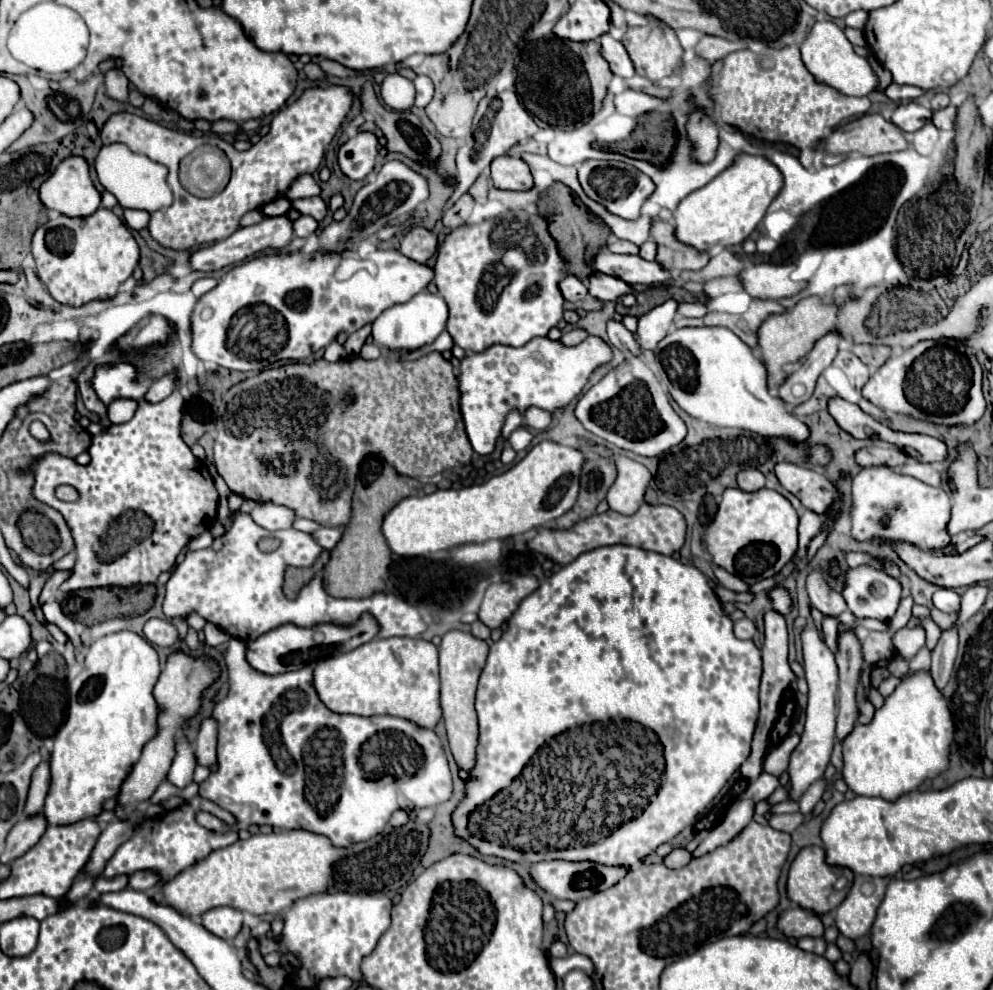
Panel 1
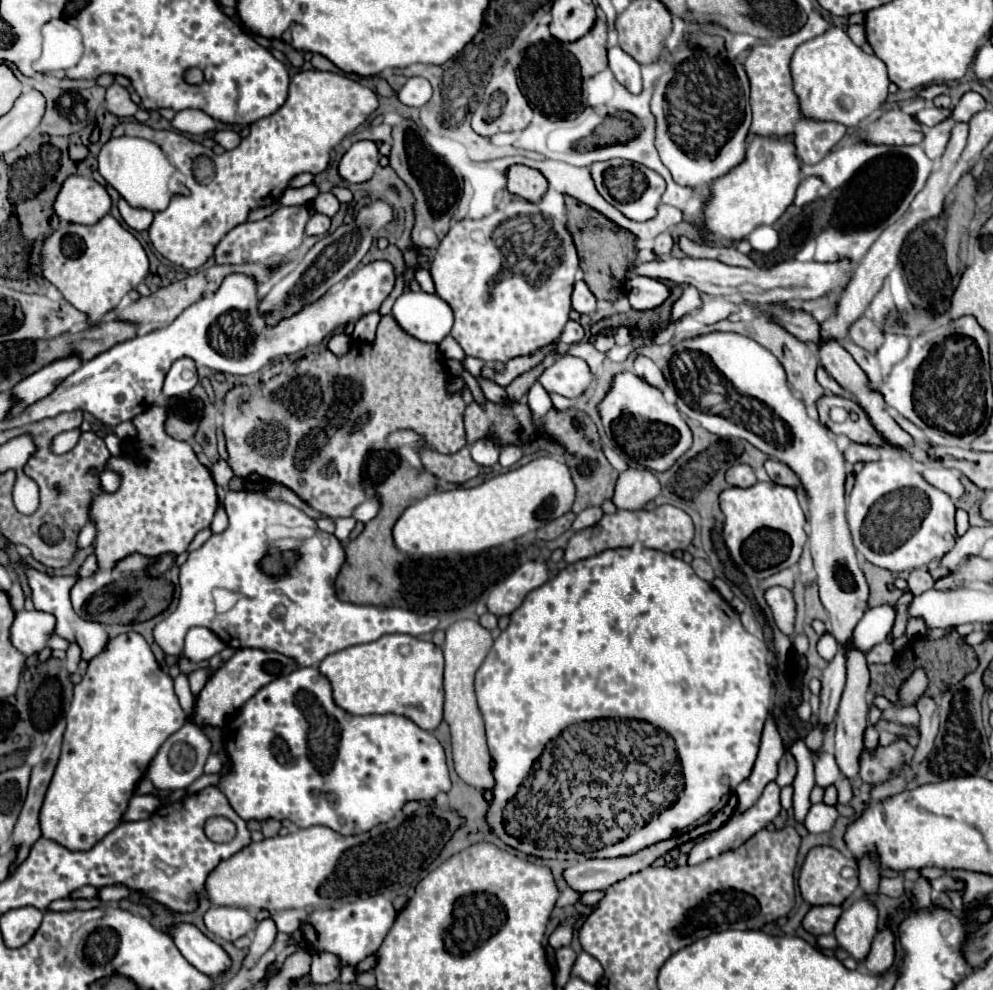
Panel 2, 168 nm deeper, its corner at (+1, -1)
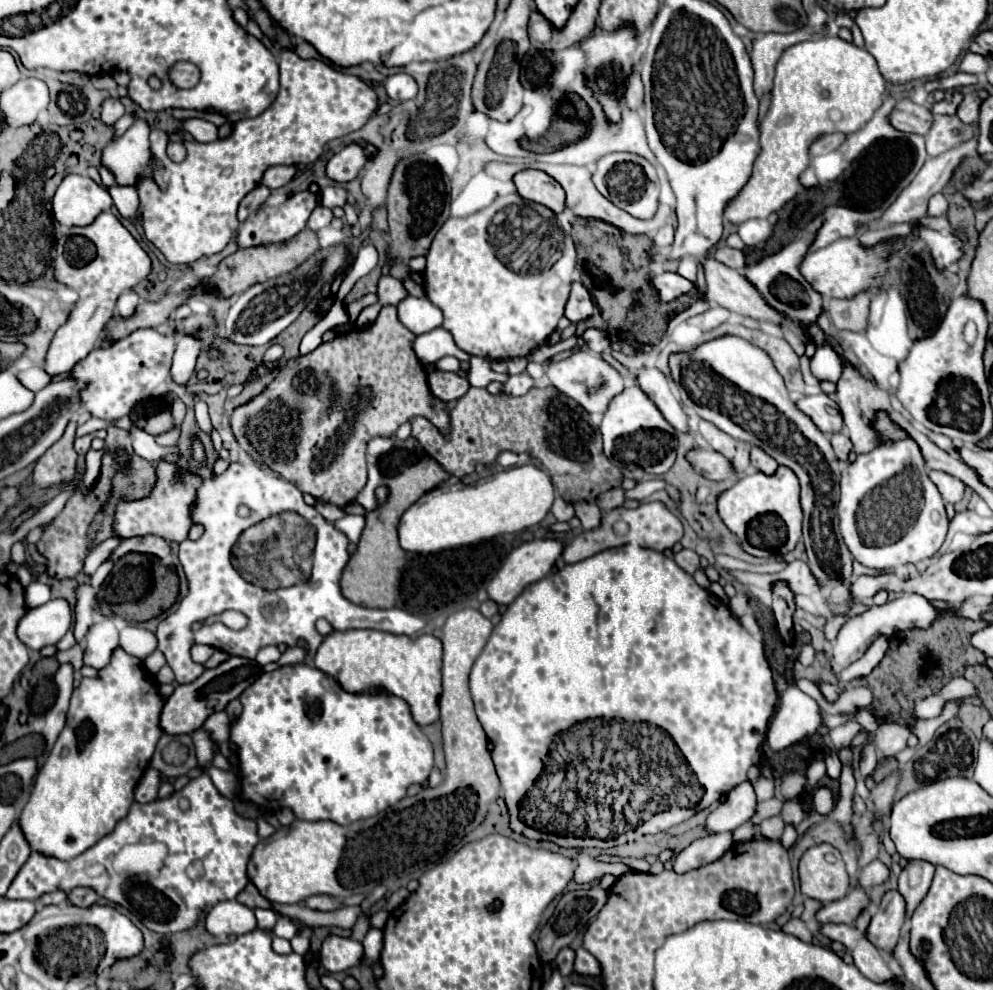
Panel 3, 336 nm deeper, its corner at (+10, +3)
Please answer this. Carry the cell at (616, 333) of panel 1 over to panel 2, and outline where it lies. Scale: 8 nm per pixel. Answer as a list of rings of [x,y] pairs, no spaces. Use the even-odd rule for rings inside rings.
[[[639,355],[639,357],[635,359],[635,373],[637,373],[643,381],[647,381],[649,385],[653,385],[653,387],[657,387],[657,389],[663,389],[663,387],[665,387],[665,379],[663,379],[661,369],[659,369],[651,359],[647,359],[647,357],[643,357],[643,355]]]

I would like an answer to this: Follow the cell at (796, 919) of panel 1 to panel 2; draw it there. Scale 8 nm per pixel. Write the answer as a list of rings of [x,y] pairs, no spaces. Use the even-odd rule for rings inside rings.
[[[823,905],[823,907],[811,907],[807,917],[803,919],[803,927],[813,935],[827,935],[833,933],[835,923],[841,917],[841,907],[835,905]]]

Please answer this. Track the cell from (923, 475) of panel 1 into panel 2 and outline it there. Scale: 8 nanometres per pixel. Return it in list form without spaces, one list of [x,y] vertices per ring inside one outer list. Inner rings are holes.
[[[925,467],[925,469],[921,471],[921,475],[923,475],[931,485],[935,485],[935,487],[941,489],[941,491],[945,491],[953,501],[957,501],[957,499],[963,495],[963,491],[965,491],[963,485],[961,485],[961,481],[959,481],[961,473],[955,471],[955,469]]]

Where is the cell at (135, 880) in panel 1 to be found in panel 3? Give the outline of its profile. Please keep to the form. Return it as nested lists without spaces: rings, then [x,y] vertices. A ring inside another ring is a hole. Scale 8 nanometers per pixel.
[[[76,887],[68,893],[68,901],[72,905],[78,905],[78,907],[90,907],[98,899],[100,899],[100,895],[94,889],[88,889],[88,887]]]

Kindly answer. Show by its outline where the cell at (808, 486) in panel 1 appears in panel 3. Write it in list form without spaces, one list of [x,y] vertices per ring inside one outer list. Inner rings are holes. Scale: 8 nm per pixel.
[[[752,447],[752,451],[750,451],[750,461],[752,461],[752,465],[754,465],[758,471],[762,471],[764,475],[772,475],[772,473],[776,473],[776,469],[778,469],[778,463],[776,463],[770,455],[766,455],[762,449],[758,449],[758,447]]]

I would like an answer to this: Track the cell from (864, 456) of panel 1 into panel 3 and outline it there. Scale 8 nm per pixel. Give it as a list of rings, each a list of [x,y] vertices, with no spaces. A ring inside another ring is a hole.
[[[836,433],[836,435],[832,435],[832,447],[836,451],[836,457],[840,461],[846,461],[850,451],[852,451],[852,441],[846,433]]]

